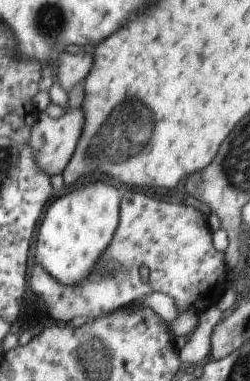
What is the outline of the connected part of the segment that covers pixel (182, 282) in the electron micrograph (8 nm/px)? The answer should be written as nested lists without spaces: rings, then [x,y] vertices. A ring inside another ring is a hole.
[[[127,188],[123,192],[118,230],[111,245],[103,251],[103,257],[99,257],[98,266],[93,267],[93,271],[85,281],[77,285],[61,285],[55,279],[51,279],[51,275],[47,275],[41,269],[41,265],[35,264],[31,267],[29,277],[31,291],[44,301],[47,315],[57,323],[73,324],[89,320],[91,317],[108,315],[155,292],[171,297],[175,301],[179,315],[190,310],[200,314],[217,303],[217,298],[227,291],[229,280],[227,261],[225,253],[217,251],[213,245],[212,233],[215,224],[210,216],[195,207],[187,207],[184,204],[172,205],[152,199],[145,191],[135,193],[133,189]]]

